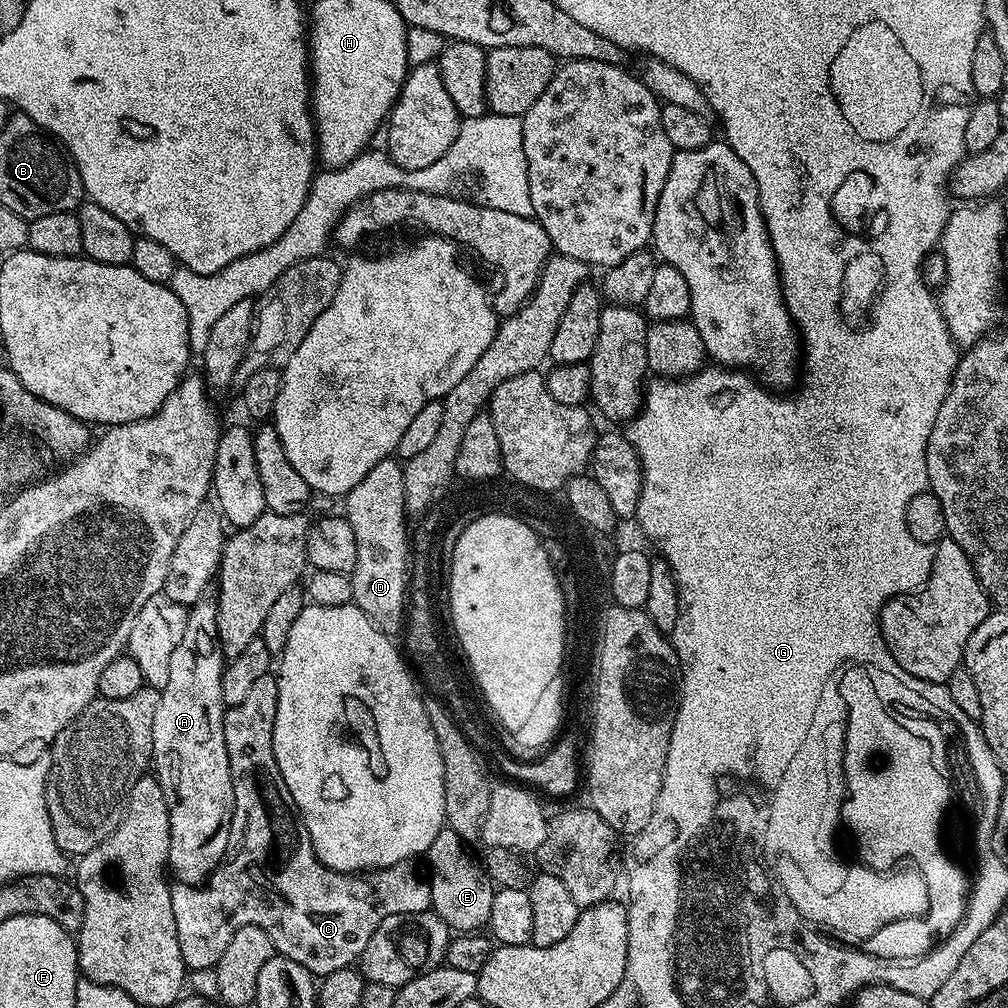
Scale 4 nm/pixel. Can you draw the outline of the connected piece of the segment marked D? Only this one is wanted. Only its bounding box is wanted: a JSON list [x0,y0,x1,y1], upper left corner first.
[343,458,410,634]

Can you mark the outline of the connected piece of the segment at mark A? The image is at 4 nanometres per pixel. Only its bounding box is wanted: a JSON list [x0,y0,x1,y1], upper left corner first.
[151,598,236,886]

